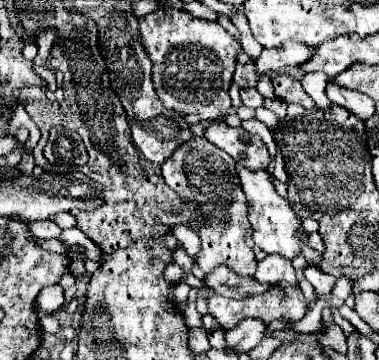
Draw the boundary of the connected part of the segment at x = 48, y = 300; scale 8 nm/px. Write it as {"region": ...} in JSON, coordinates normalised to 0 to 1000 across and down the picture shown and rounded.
{"region":[[[140,792],[140,797],[119,797],[95,831],[103,853],[108,853],[108,875],[129,875],[135,864],[166,853],[172,831],[166,831],[166,814],[161,814],[161,797],[156,792]]]}

